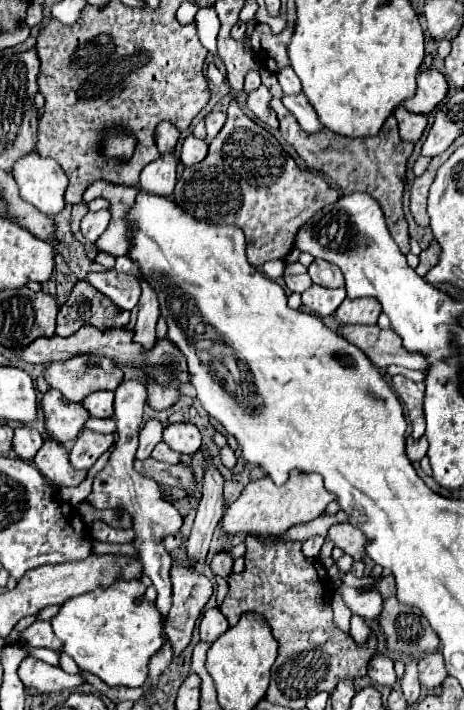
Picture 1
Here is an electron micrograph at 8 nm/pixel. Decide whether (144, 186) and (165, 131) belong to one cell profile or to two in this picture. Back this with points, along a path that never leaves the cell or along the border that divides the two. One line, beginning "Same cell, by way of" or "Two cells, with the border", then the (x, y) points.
Two cells, with the border (161, 155), (173, 153)

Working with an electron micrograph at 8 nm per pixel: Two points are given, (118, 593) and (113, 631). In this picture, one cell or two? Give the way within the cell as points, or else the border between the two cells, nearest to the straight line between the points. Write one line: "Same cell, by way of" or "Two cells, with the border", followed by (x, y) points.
Same cell, by way of (115, 612)

